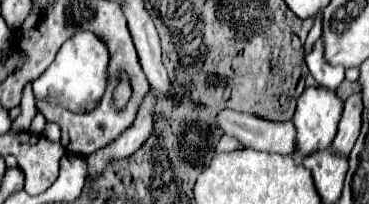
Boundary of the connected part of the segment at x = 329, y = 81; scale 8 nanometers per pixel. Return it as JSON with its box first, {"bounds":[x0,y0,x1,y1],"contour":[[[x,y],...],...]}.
{"bounds":[306,39,344,91],"contour":[[[318,39],[312,45],[310,53],[306,53],[306,65],[308,65],[312,77],[318,81],[318,85],[328,87],[330,91],[336,91],[338,85],[344,81],[344,67],[334,67],[334,65],[326,63],[322,39]]]}

